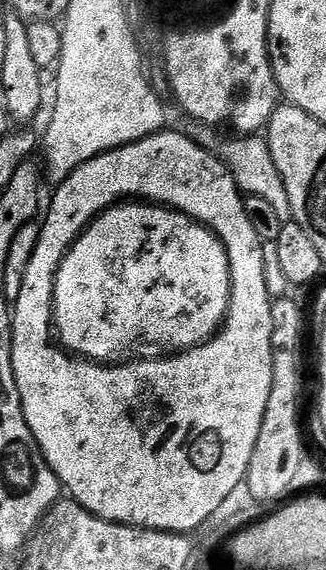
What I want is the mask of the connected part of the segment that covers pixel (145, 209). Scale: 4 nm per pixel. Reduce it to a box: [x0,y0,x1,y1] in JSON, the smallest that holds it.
[53,203,231,363]

